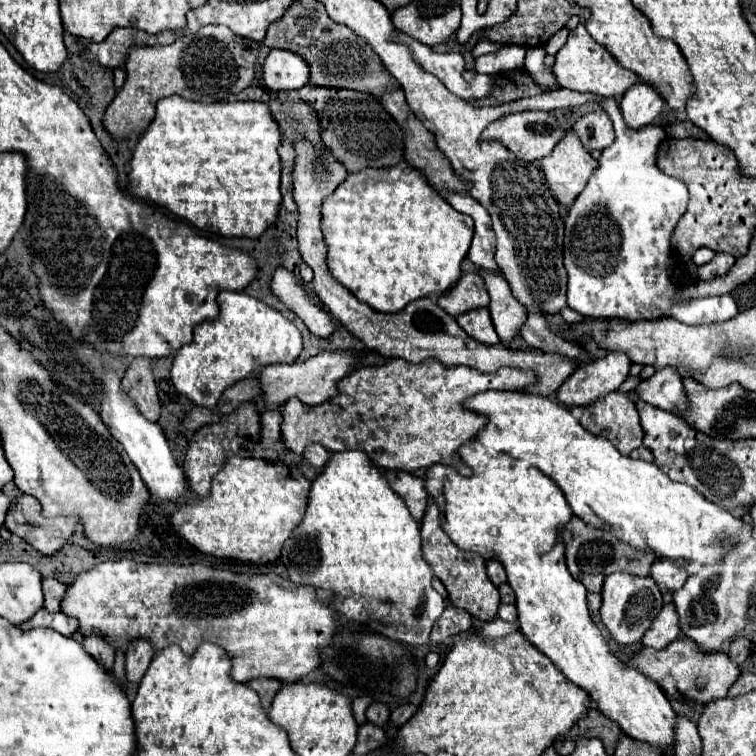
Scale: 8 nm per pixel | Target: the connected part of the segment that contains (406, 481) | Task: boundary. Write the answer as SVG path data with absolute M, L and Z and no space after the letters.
M386 471L386 479L394 489L394 493L398 493L404 499L412 517L416 517L416 521L422 521L428 505L428 493L424 489L424 481L406 471Z

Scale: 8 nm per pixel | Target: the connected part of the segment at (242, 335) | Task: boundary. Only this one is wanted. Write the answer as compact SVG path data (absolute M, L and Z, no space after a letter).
M222 291L216 301L220 305L218 317L196 325L194 341L176 353L170 369L178 393L202 407L216 407L224 389L246 379L252 371L270 363L294 363L302 351L302 335L296 325L264 301L236 291Z

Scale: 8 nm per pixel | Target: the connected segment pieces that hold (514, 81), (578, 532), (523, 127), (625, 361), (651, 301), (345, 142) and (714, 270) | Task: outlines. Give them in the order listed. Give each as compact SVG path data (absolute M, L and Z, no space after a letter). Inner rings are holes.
M504 71L504 73L496 73L494 75L494 89L492 93L488 93L488 97L484 99L472 99L470 103L476 107L488 107L488 105L502 105L502 103L510 103L510 101L518 101L524 97L534 97L540 93L546 93L548 89L542 89L528 71Z
M576 515L566 523L562 535L564 535L564 541L566 541L566 553L564 555L566 555L568 571L588 591L594 591L594 593L600 593L604 579L608 575L612 575L612 573L618 573L618 571L626 571L626 573L636 575L636 577L646 577L648 569L652 567L652 563L656 559L652 549L648 549L648 551L634 549L632 545L618 539L616 535L612 535L612 533L608 533L604 529L596 529L596 527L588 525Z
M522 111L522 113L512 113L490 123L486 131L482 133L482 139L498 139L522 161L538 161L546 157L548 153L552 153L552 149L564 137L564 133L566 129L550 111Z
M608 353L606 357L602 359L594 359L592 365L584 365L584 367L578 367L562 385L560 389L556 391L560 403L568 405L568 407L586 407L586 405L592 405L594 401L598 401L600 397L616 391L628 377L628 371L630 371L630 359L624 355L624 353Z
M604 101L604 111L610 115L616 141L602 151L598 159L600 167L590 177L586 189L580 193L576 203L570 207L566 223L566 237L564 237L564 267L568 273L568 307L578 311L584 317L592 319L658 319L658 317L674 317L688 325L708 325L708 323L722 323L732 319L738 313L734 297L726 295L712 295L712 297L692 297L680 301L680 283L678 271L674 269L672 253L670 253L670 237L686 211L688 205L688 189L680 179L664 175L656 167L656 153L660 141L666 137L664 127L648 125L640 131L632 131L624 125L624 119L618 111L614 101Z
M306 85L300 89L300 99L318 115L322 141L332 155L344 163L348 173L358 173L364 167L390 167L404 159L404 137L394 117L380 105L376 95L348 91L348 89L324 89ZM382 107L382 121L380 121Z
M716 253L710 263L698 267L698 279L712 281L716 277L722 277L722 275L726 275L730 271L730 267L734 265L734 261L736 259L732 255L728 255L728 253Z

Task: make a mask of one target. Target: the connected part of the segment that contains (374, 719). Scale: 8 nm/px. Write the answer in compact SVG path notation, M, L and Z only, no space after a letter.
M372 703L368 709L366 709L366 719L378 727L384 727L390 719L390 709L384 705L384 703Z

